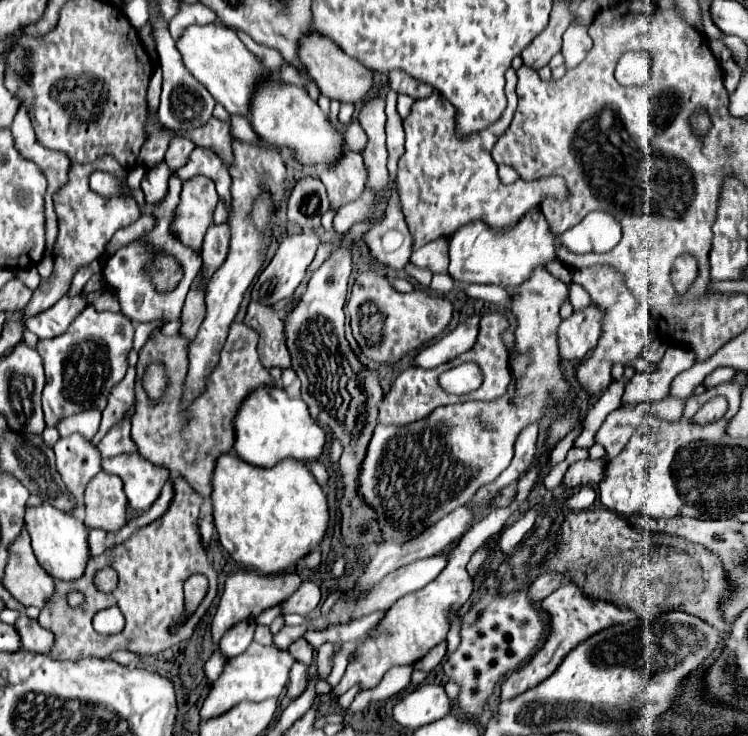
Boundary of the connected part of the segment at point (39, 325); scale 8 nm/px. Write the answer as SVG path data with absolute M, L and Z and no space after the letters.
M64 295L56 305L50 307L50 311L46 309L44 313L28 319L28 329L32 333L38 335L38 339L54 339L62 333L66 333L66 329L72 325L72 321L82 313L82 309L86 307L86 299L76 295Z

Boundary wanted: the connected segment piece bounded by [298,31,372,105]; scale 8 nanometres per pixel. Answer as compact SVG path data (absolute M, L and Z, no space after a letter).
M312 31L298 41L298 59L304 65L308 77L318 85L320 93L330 99L348 101L356 105L364 101L364 97L372 89L372 73L362 63L348 57L334 41L328 41L326 35L318 31Z

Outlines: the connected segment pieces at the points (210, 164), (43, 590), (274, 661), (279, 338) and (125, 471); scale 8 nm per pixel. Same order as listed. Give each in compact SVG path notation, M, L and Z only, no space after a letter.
M194 149L188 163L176 171L172 171L172 175L180 177L180 181L188 181L194 175L206 175L216 183L216 191L220 201L224 201L226 211L232 211L232 193L230 193L230 185L232 185L232 177L228 173L228 167L222 165L222 161L218 157L214 157L214 153L210 153L210 149Z
M22 531L14 543L8 547L8 563L4 569L2 585L22 603L44 607L44 599L54 591L52 577L34 561L30 549L30 537Z
M252 641L250 647L242 655L226 661L222 675L212 685L204 705L200 709L200 717L202 719L218 717L218 715L226 713L228 709L232 709L240 701L260 703L260 701L270 699L270 697L280 697L282 691L286 689L290 669L292 669L294 663L296 663L296 659L290 655L290 651L278 649L274 645L260 645L260 643Z
M294 299L284 309L276 311L272 305L260 305L256 301L250 301L248 313L244 317L244 325L258 331L258 355L260 363L266 369L290 367L290 351L286 347L286 317L300 299Z
M122 453L110 459L102 459L102 471L122 479L130 507L138 513L146 511L156 501L162 485L170 477L166 469L146 461L138 453Z

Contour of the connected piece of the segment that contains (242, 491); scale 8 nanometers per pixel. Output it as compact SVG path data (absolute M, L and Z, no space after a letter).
M224 453L218 457L212 473L212 521L218 533L220 545L230 553L230 557L246 567L254 567L260 573L282 573L292 567L300 557L312 551L324 537L328 527L328 505L322 487L316 483L312 473L302 461L282 459L276 467L254 467L236 457L234 453Z

